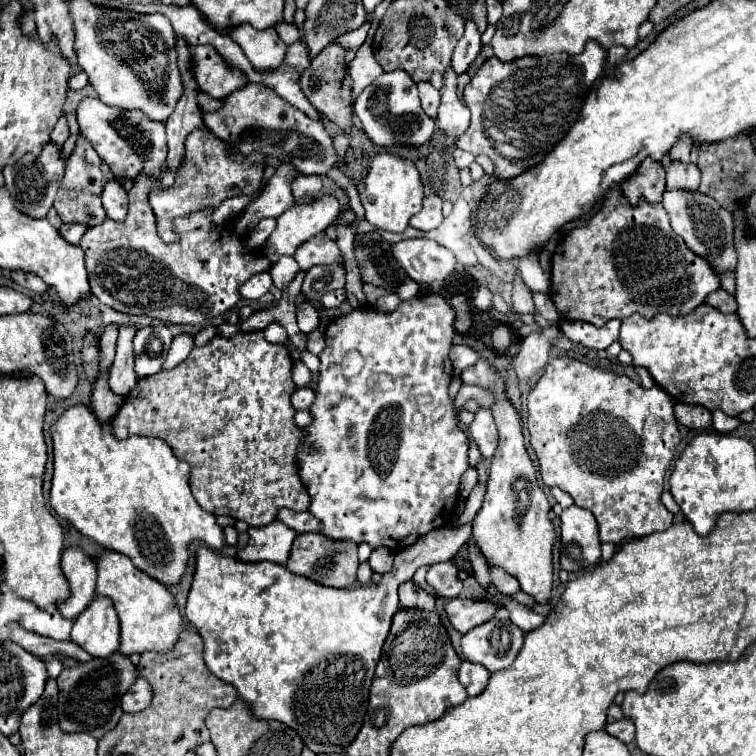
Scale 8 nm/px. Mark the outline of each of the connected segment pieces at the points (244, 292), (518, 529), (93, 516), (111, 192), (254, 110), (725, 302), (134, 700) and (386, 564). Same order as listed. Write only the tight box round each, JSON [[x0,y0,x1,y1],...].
[[238,272,272,300],[462,360,554,604],[50,406,226,584],[102,180,128,222],[204,84,338,174],[706,290,736,312],[122,678,152,712],[368,548,394,574]]

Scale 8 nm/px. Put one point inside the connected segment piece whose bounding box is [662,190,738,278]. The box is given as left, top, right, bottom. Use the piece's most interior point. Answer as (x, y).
(708, 229)

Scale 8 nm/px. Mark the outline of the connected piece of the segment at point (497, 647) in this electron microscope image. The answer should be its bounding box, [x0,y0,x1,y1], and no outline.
[462,620,524,672]

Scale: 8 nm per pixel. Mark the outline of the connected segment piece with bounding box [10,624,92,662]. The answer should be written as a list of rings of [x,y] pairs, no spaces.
[[[10,624],[10,628],[12,628],[12,640],[16,644],[20,644],[22,648],[26,648],[26,652],[30,652],[38,658],[44,658],[44,656],[50,656],[50,654],[52,656],[62,654],[62,656],[70,656],[76,662],[92,660],[92,656],[88,652],[84,652],[80,646],[76,646],[70,640],[58,642],[58,640],[52,640],[52,638],[44,638],[44,636],[34,634],[34,632],[26,632],[18,624]]]

